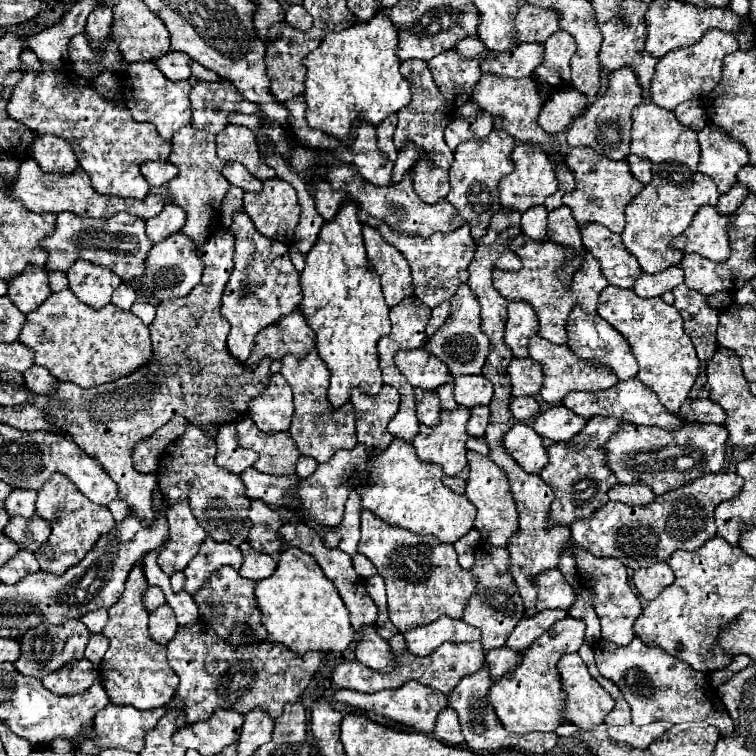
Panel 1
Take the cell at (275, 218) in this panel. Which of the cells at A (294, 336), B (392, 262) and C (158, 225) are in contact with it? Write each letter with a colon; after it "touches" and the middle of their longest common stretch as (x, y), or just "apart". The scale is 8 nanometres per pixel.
A: apart
B: apart
C: apart

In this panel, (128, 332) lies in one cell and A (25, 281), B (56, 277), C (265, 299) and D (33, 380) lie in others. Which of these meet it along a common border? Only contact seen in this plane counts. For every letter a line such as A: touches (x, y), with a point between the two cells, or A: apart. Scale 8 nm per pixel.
A: touches (40, 303)
B: touches (60, 289)
C: apart
D: touches (49, 372)

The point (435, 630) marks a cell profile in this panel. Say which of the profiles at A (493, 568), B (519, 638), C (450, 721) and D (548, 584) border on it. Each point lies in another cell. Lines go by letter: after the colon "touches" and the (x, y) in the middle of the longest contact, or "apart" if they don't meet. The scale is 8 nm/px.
A: touches (473, 626)
B: apart
C: apart
D: apart

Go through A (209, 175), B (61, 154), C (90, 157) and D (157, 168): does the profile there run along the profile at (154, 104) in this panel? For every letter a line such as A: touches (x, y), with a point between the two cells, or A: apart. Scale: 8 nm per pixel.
A: touches (179, 130)
B: apart
C: touches (146, 122)
D: apart

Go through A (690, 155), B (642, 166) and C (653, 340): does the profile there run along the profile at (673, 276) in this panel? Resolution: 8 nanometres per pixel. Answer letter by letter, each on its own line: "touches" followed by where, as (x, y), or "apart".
A: touches (660, 271)
B: apart
C: touches (644, 297)

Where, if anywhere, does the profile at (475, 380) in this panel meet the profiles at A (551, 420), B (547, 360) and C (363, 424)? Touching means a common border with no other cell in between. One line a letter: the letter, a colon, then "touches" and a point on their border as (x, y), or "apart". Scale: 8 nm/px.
A: apart
B: apart
C: apart

